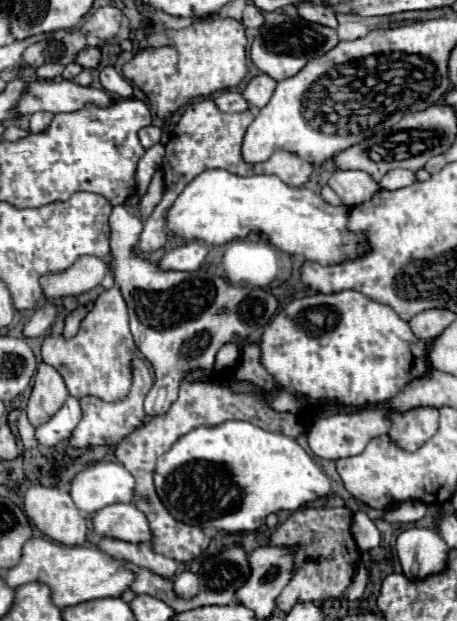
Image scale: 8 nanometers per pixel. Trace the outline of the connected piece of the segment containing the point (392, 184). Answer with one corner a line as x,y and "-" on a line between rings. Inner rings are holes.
392,170
380,180
380,188
398,190
398,188
406,188
414,182
416,182
416,174
412,170

